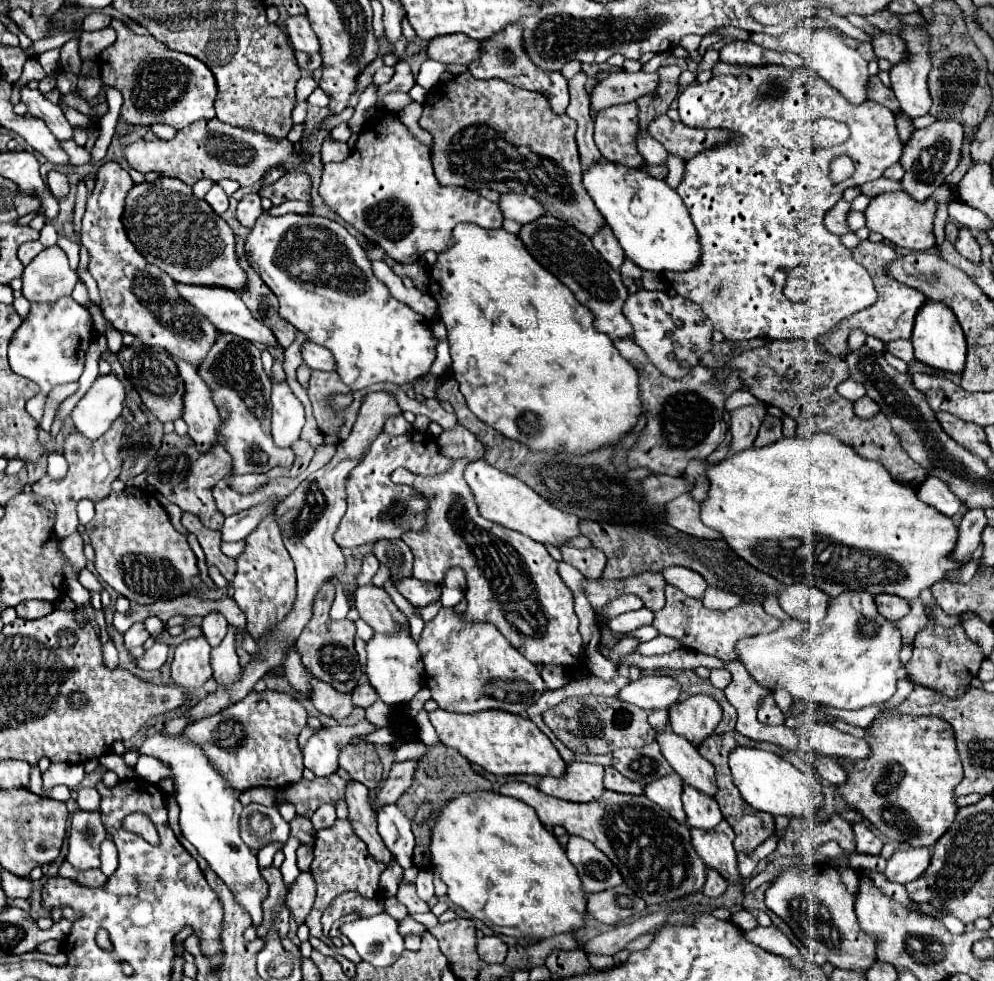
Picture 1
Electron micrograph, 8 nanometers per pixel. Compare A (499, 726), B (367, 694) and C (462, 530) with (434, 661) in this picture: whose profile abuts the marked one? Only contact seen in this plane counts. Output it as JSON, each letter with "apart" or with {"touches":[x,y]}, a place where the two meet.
{"A":{"touches":[481,711]},"B":"apart","C":{"touches":[504,637]}}

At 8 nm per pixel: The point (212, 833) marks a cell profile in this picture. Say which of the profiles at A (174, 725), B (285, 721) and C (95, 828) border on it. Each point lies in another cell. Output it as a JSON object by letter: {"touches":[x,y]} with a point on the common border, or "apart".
{"A":{"touches":[168,736]},"B":{"touches":[210,762]},"C":"apart"}

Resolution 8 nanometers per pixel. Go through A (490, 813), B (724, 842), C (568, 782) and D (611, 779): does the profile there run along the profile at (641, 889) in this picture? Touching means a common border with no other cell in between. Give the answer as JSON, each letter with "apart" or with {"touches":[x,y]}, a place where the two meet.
{"A":{"touches":[529,806]},"B":{"touches":[695,849]},"C":{"touches":[570,800]},"D":{"touches":[623,792]}}

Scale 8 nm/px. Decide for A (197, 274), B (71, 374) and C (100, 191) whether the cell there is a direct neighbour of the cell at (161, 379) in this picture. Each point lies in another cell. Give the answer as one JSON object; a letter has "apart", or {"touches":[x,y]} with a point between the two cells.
{"A":"apart","B":"apart","C":{"touches":[151,346]}}

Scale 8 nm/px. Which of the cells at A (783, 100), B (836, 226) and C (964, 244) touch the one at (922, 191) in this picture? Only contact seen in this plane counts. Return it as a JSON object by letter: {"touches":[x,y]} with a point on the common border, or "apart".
{"A":{"touches":[901,152]},"B":"apart","C":"apart"}

